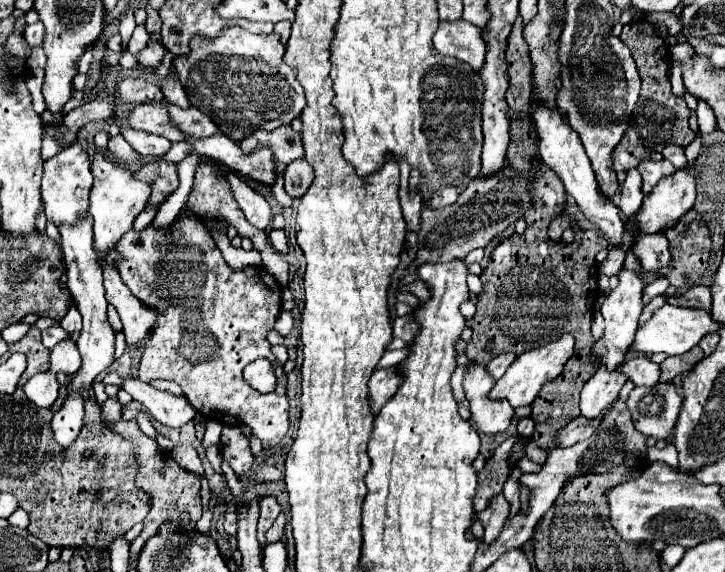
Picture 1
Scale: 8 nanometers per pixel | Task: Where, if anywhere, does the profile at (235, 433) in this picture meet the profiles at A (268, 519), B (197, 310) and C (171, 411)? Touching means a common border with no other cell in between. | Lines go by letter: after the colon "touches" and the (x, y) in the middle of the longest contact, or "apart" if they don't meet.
A: apart
B: touches (231, 424)
C: apart

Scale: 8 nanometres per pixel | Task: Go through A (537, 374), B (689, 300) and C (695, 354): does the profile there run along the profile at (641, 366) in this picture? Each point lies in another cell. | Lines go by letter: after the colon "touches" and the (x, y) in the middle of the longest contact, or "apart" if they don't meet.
A: apart
B: apart
C: touches (660, 373)

